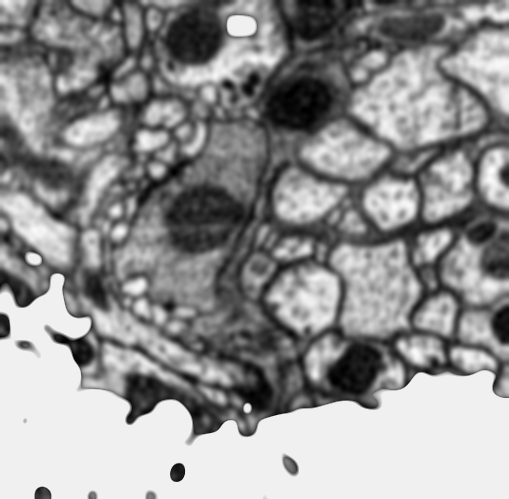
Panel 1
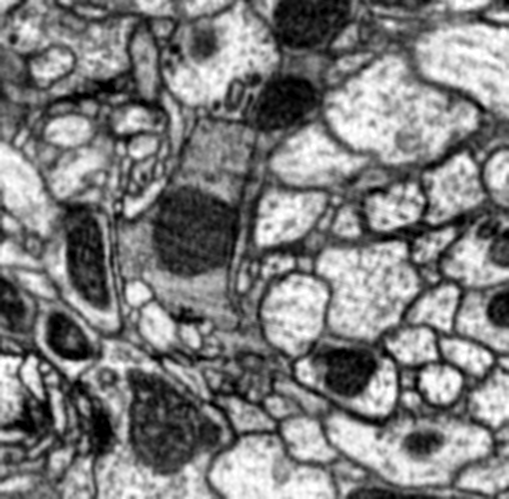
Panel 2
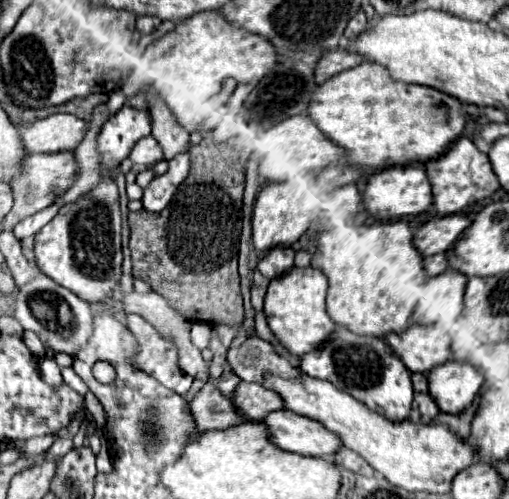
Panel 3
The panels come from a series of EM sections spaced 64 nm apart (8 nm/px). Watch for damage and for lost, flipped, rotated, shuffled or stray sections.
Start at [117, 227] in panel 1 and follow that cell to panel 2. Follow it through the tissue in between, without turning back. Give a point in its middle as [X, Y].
[132, 205]

